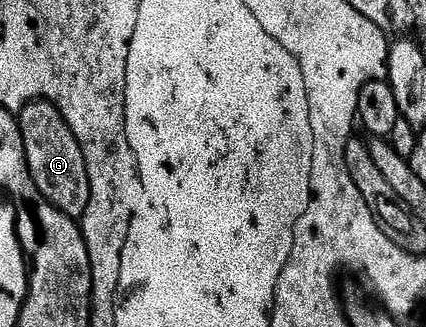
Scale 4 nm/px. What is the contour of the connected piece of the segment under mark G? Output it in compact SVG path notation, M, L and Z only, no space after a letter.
M32 101L17 115L22 133L29 174L36 189L62 214L80 220L90 201L90 183L86 160L78 141L58 109L48 101Z

